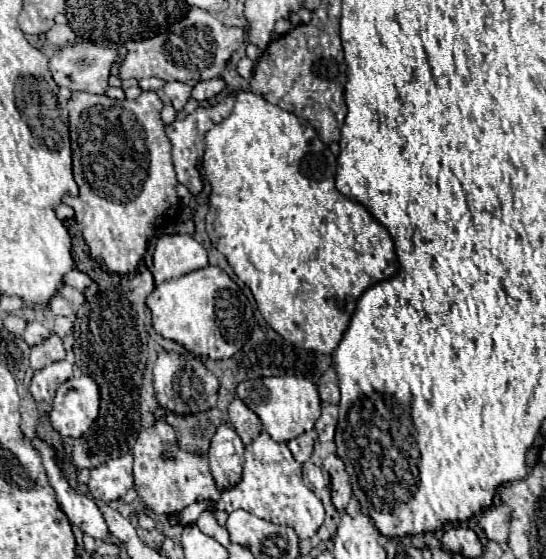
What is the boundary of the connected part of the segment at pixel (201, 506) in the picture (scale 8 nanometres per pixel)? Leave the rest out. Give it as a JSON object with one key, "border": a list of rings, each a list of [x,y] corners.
{"border":[[[202,501],[202,503],[194,503],[194,505],[188,505],[186,509],[182,509],[182,513],[178,515],[178,519],[180,519],[180,523],[182,523],[182,525],[190,525],[190,523],[196,523],[196,519],[200,517],[200,513],[202,513],[202,511],[206,511],[206,509],[214,511],[214,505],[212,505],[212,503],[208,503],[208,501]]]}

